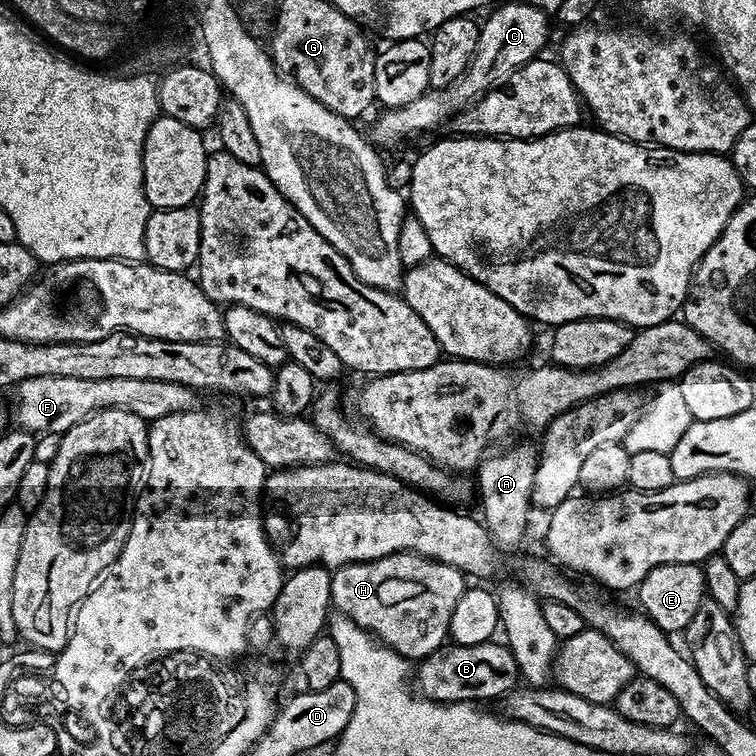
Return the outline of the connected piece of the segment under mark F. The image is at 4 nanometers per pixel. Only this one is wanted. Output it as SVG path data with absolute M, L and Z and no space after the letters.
M39 376L23 380L15 385L16 412L14 408L14 420L21 429L33 434L59 433L63 434L71 430L76 424L88 419L103 408L117 408L138 414L143 420L153 421L158 418L166 418L166 414L186 412L193 407L193 389L178 382L166 382L165 380L143 380L142 378L102 378L101 380L87 380L86 378L62 378L61 376Z

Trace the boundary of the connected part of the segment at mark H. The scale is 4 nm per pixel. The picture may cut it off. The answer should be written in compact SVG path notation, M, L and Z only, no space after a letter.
M395 552L377 560L343 564L332 572L330 594L332 608L339 615L363 628L382 644L387 644L396 653L409 662L425 660L439 648L445 647L449 639L450 618L454 618L454 610L464 596L466 577L454 566L446 566L437 560L428 560L415 552Z

